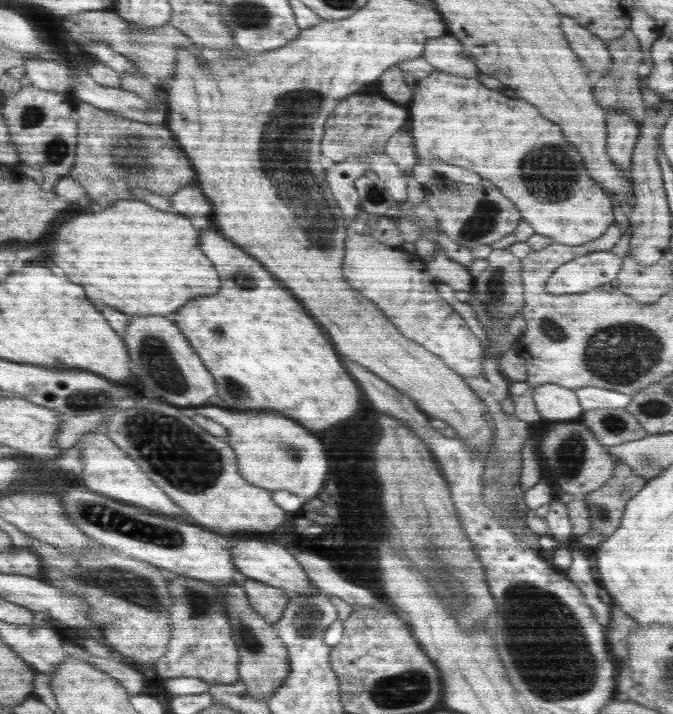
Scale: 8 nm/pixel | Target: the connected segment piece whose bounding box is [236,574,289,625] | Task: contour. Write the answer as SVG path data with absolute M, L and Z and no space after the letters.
M241 574L236 577L255 612L262 616L268 624L278 622L285 611L284 607L289 603L289 593L283 588L276 588L248 577L241 577Z

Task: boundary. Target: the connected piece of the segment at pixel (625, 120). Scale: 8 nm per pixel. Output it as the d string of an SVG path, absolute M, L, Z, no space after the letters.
M610 111L605 116L605 123L607 126L607 153L614 164L625 172L630 184L633 184L630 170L631 154L639 137L639 128L631 120L629 114L620 111Z

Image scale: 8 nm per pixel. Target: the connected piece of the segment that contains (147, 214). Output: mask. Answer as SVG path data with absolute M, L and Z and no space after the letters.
M136 198L119 199L114 208L102 208L98 212L85 209L66 218L51 236L48 252L54 264L64 270L68 280L74 280L74 284L86 284L90 300L108 304L132 316L168 314L184 306L188 300L214 294L220 288L220 280L212 268L212 262L198 248L198 232L201 230L194 228L190 222L186 216L158 212L150 204Z

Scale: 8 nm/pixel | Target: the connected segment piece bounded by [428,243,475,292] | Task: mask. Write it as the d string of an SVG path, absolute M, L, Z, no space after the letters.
M436 243L432 244L435 246L435 256L438 258L428 264L430 274L440 282L450 284L454 290L468 291L468 288L472 287L475 274L472 274L463 264L448 259L444 251L436 247Z

